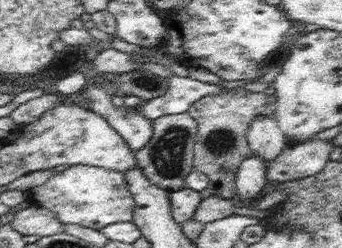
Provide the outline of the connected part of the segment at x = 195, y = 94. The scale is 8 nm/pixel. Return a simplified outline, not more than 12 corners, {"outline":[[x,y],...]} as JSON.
{"outline":[[174,76],[166,94],[137,105],[150,121],[187,112],[227,88]]}

